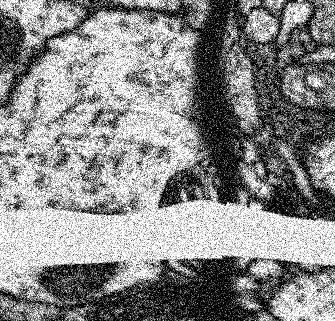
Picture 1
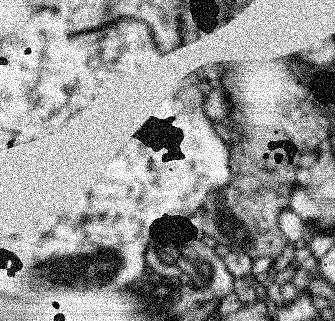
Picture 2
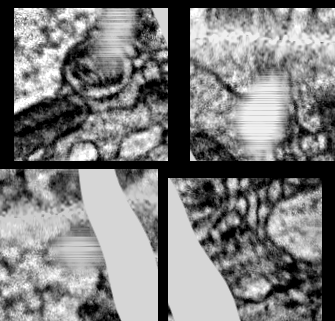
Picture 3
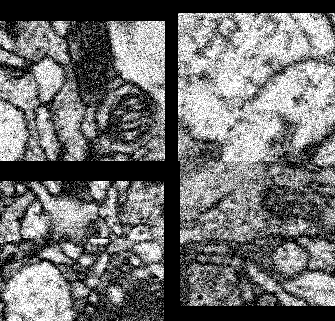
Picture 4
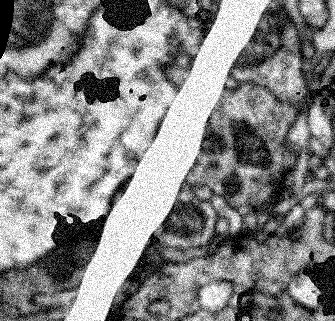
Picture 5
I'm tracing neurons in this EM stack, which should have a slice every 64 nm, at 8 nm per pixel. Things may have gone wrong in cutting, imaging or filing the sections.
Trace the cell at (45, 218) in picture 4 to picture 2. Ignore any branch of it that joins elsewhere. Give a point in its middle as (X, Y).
(300, 311)

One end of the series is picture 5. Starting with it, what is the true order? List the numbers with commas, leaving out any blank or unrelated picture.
5, 3, 4, 1, 2

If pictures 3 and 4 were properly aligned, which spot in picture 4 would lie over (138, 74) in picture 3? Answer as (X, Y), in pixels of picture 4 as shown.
(115, 151)

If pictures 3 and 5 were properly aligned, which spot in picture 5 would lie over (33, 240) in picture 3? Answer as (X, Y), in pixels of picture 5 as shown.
(155, 27)

